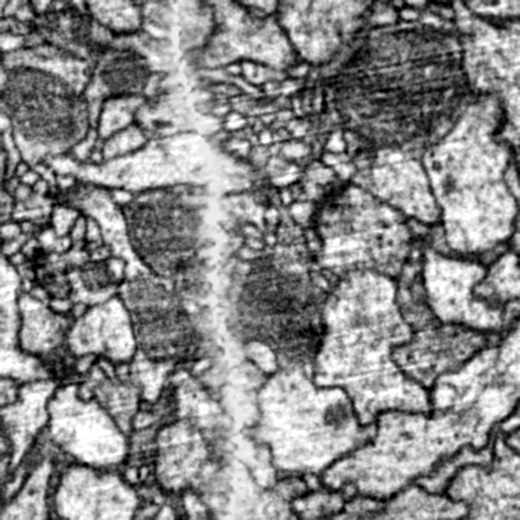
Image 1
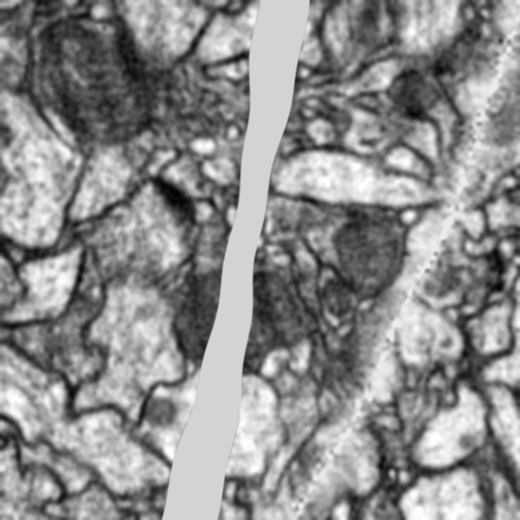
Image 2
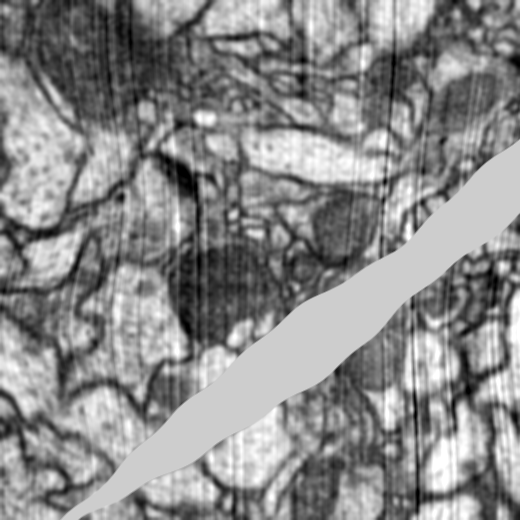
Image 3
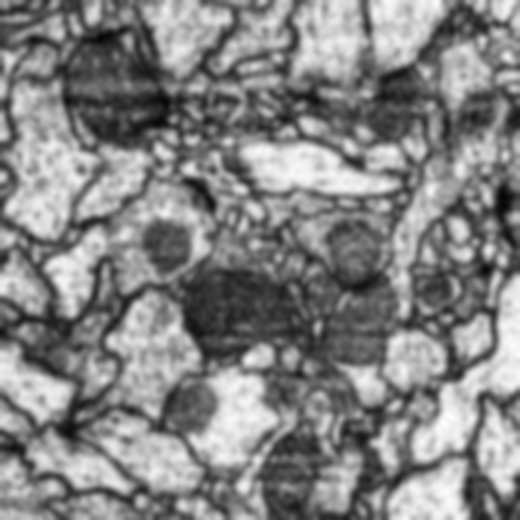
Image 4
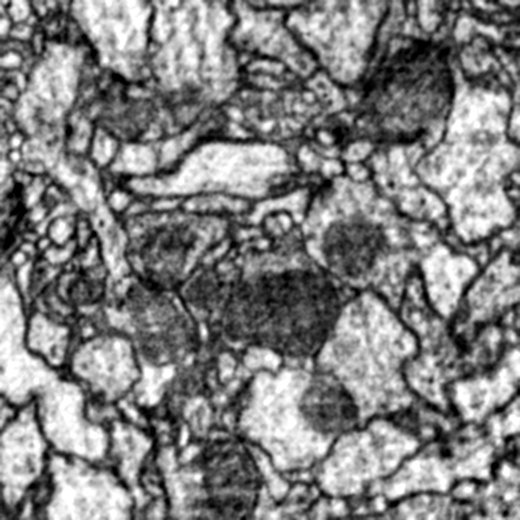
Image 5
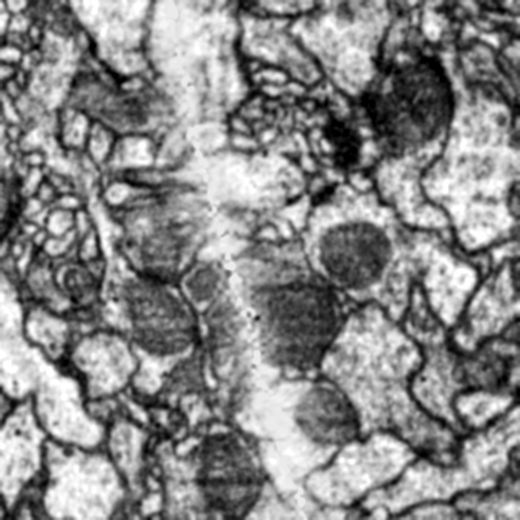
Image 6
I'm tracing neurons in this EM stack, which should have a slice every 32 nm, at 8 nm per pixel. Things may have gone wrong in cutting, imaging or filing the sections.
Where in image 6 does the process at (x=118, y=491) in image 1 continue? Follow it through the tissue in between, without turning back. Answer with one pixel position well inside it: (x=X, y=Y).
(x=83, y=487)

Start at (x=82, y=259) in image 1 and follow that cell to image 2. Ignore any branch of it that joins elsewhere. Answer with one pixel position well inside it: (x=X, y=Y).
(x=487, y=270)

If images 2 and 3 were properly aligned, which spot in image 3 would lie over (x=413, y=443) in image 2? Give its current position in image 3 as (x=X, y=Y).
(x=416, y=470)

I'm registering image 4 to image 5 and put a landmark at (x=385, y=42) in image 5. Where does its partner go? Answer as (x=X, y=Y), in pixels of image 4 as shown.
(x=134, y=42)

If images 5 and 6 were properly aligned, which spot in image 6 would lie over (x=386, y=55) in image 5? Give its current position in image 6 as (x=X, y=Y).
(x=388, y=64)

